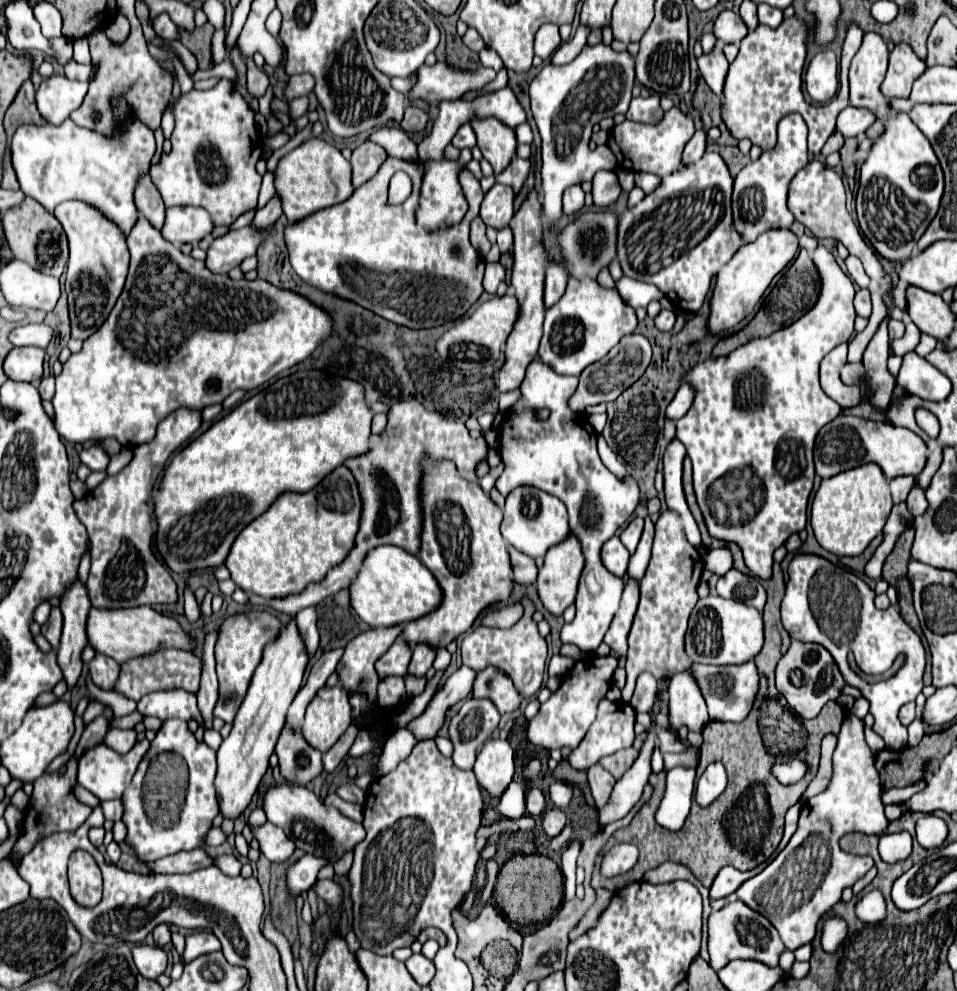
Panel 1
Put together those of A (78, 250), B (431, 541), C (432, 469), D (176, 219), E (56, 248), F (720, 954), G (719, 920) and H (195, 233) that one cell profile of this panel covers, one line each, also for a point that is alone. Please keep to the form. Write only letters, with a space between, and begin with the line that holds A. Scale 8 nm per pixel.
A
B C
D H
E
F G

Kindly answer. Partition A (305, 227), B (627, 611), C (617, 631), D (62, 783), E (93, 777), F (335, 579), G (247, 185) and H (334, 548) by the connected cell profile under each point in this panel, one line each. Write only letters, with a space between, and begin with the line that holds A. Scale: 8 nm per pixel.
A
B C
D
E
F
G
H

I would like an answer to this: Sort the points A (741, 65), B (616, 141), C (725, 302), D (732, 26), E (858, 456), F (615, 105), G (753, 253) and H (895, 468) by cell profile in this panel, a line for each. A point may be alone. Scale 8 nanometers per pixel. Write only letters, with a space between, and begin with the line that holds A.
A
B
C G
D
E H
F

